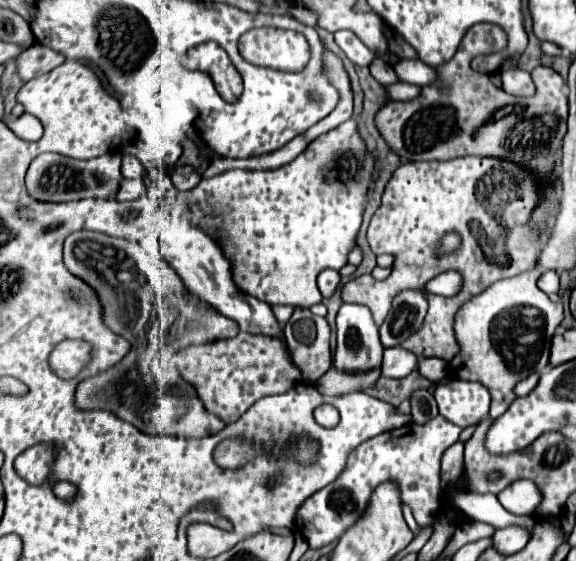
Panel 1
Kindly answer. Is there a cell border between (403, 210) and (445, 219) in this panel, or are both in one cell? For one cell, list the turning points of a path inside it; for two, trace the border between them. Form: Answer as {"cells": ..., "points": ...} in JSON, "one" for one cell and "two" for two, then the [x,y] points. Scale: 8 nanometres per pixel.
{"cells":"one","points":[[414,210],[434,221]]}

